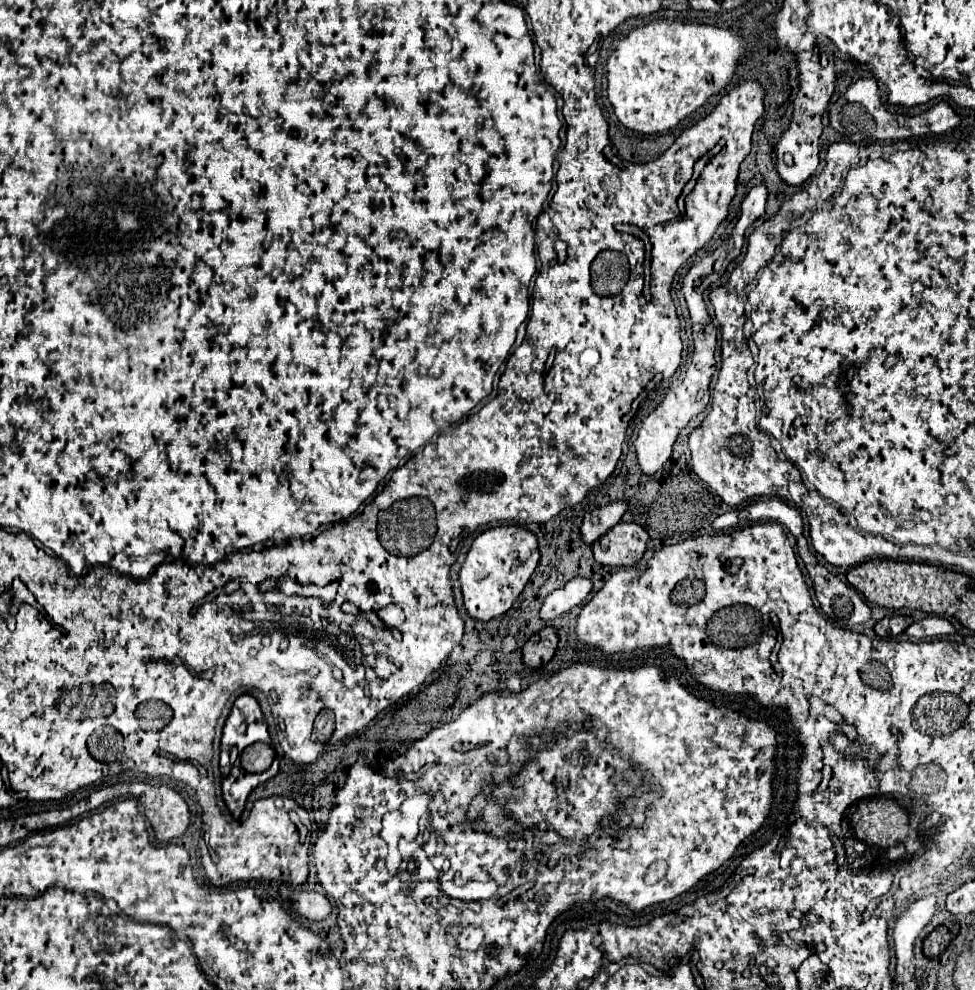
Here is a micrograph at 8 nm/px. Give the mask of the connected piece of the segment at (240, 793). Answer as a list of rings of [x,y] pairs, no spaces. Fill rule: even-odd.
[[[274,762],[272,768],[268,768],[266,772],[260,772],[260,774],[250,774],[250,772],[238,770],[238,772],[232,772],[228,778],[224,778],[224,782],[222,782],[224,802],[226,802],[226,796],[228,796],[230,804],[242,804],[242,808],[230,808],[230,806],[228,806],[228,810],[232,812],[234,818],[240,818],[248,794],[250,794],[258,784],[270,780],[276,772],[278,772],[278,762]],[[234,800],[244,800],[244,802],[234,802]]]

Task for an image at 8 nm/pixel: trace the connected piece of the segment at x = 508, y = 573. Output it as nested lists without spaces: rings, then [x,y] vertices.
[[[498,526],[482,532],[474,540],[466,556],[466,562],[462,564],[460,570],[464,606],[468,614],[484,622],[504,614],[524,590],[528,578],[538,566],[538,560],[540,560],[538,540],[530,530],[518,526]]]

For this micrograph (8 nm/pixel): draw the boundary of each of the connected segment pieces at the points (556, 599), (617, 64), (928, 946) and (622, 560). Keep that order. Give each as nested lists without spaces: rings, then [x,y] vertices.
[[[582,576],[572,578],[566,586],[554,590],[544,600],[544,606],[540,610],[540,618],[548,622],[548,620],[554,620],[556,616],[572,610],[574,606],[578,606],[580,602],[586,600],[590,590],[592,590],[592,580],[590,578],[582,578]]]
[[[653,20],[646,25],[634,28],[624,40],[620,40],[618,48],[610,54],[608,58],[608,100],[618,116],[618,120],[622,122],[622,126],[626,126],[628,130],[634,130],[634,132],[640,132],[645,135],[657,135],[673,129],[682,118],[686,118],[688,114],[692,114],[694,110],[698,110],[712,94],[720,92],[726,82],[728,82],[728,76],[732,76],[738,60],[744,56],[744,50],[748,46],[744,44],[742,36],[738,36],[736,32],[732,30],[726,30],[726,28],[716,28],[716,26],[708,26],[708,24],[698,24],[698,22],[681,22],[679,20]]]
[[[938,926],[934,932],[930,932],[926,938],[924,938],[924,954],[928,958],[934,958],[938,956],[952,940],[952,934],[948,932],[946,926]]]
[[[620,522],[594,542],[594,558],[604,566],[634,566],[646,552],[648,532],[636,522]]]

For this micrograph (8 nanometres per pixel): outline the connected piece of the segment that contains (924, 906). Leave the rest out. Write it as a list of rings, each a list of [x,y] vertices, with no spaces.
[[[924,896],[920,900],[914,900],[908,904],[908,908],[896,918],[894,922],[894,950],[896,950],[896,962],[900,968],[910,968],[914,962],[914,940],[920,934],[920,930],[930,922],[936,898]]]

